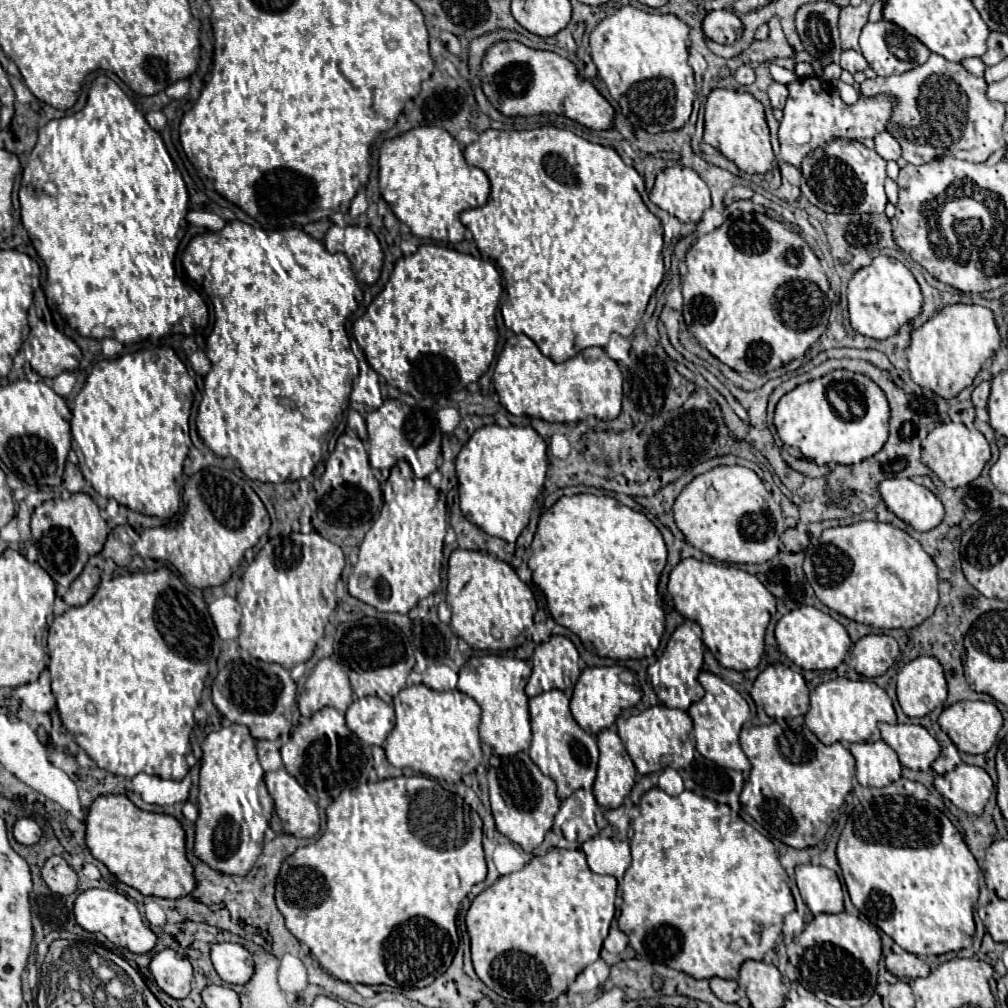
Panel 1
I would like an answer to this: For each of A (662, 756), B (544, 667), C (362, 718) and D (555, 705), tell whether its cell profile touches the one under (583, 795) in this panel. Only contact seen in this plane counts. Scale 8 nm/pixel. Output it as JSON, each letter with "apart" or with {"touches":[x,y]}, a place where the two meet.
{"A":"apart","B":"apart","C":"apart","D":{"touches":[576,790]}}

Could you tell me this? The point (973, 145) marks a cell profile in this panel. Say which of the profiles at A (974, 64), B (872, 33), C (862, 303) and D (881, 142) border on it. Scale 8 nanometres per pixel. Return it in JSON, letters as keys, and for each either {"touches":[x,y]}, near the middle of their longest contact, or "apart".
{"A":{"touches":[970,72]},"B":{"touches":[907,70]},"C":"apart","D":{"touches":[896,140]}}

